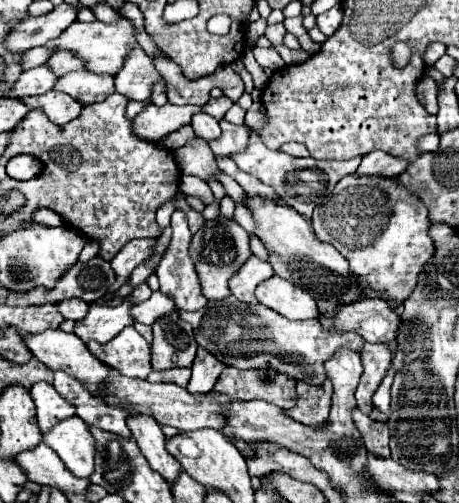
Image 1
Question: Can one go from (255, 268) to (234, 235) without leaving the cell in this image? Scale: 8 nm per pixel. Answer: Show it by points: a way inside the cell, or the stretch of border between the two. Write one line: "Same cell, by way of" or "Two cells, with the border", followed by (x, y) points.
Two cells, with the border (231, 296), (228, 281), (230, 277), (234, 276), (234, 273), (238, 272), (238, 269), (242, 268), (242, 265), (245, 265), (251, 254)

